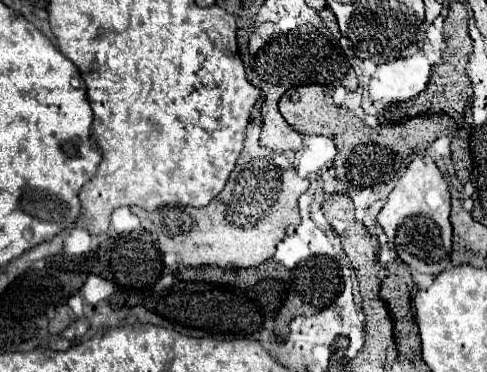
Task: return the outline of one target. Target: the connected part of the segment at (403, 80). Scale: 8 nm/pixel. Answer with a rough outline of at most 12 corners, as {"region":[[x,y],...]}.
{"region":[[422,52],[376,68],[370,98],[394,102],[426,88]]}

